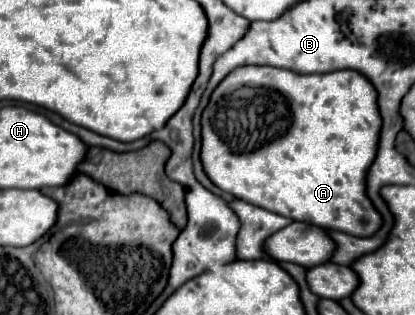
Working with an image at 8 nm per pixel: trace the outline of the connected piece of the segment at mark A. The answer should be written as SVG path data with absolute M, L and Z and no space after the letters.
M242 66L230 72L230 76L226 76L222 84L210 96L210 102L202 114L202 154L200 156L202 156L202 164L208 178L220 190L236 196L238 200L266 208L270 212L282 214L298 222L368 238L368 236L374 236L382 228L382 216L378 214L370 198L366 196L366 176L368 176L368 168L376 160L380 130L382 130L382 116L378 108L378 92L372 86L372 82L356 70L336 70L330 74L296 74L292 70L282 70L282 68L272 68L272 66Z

